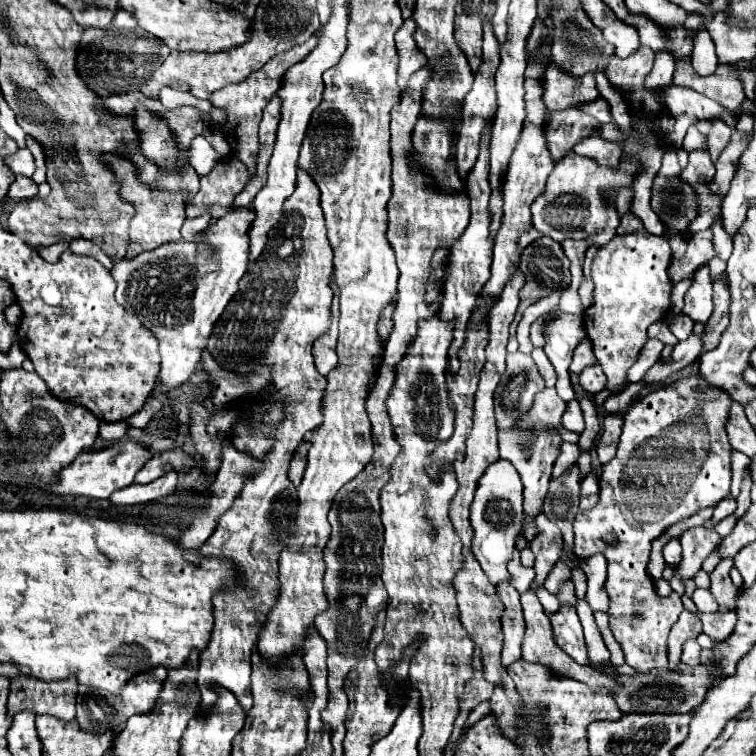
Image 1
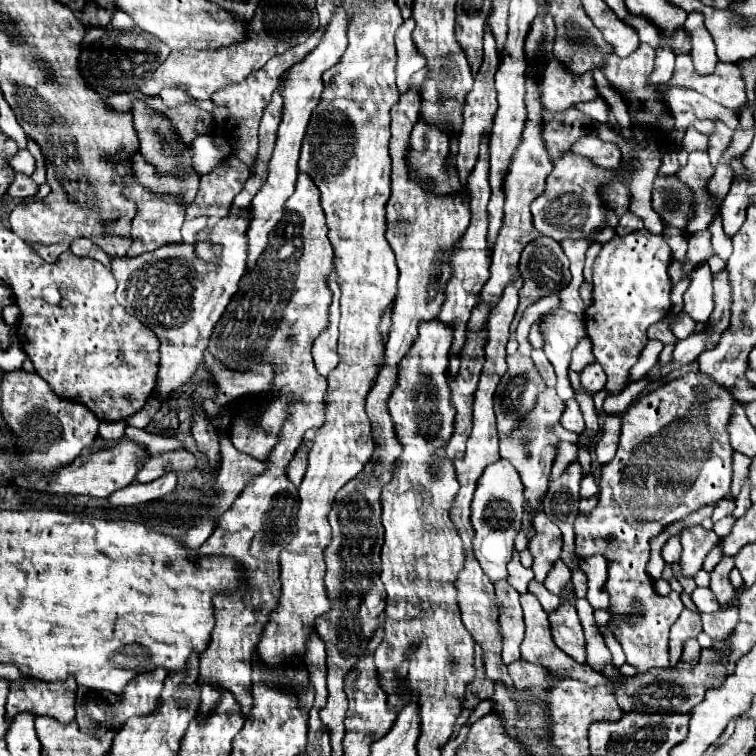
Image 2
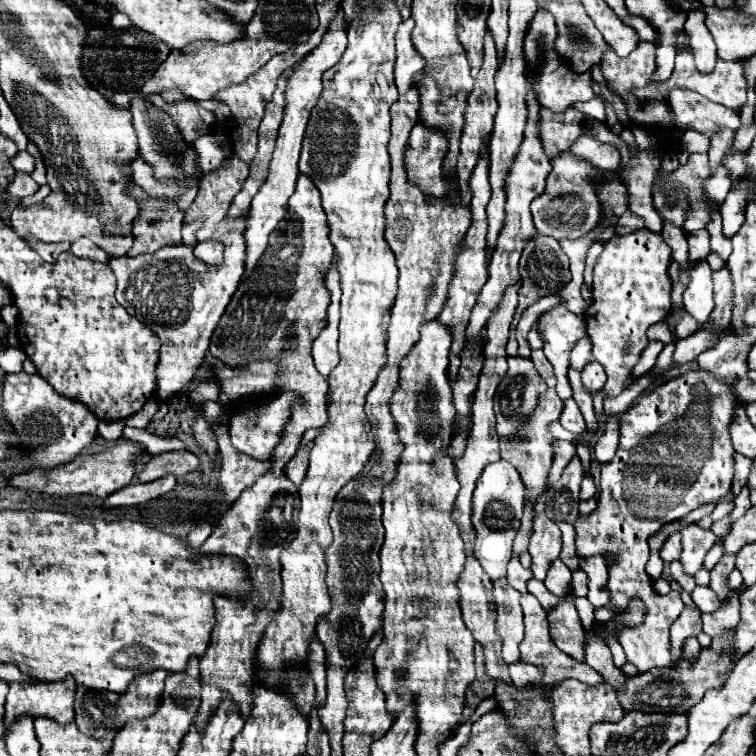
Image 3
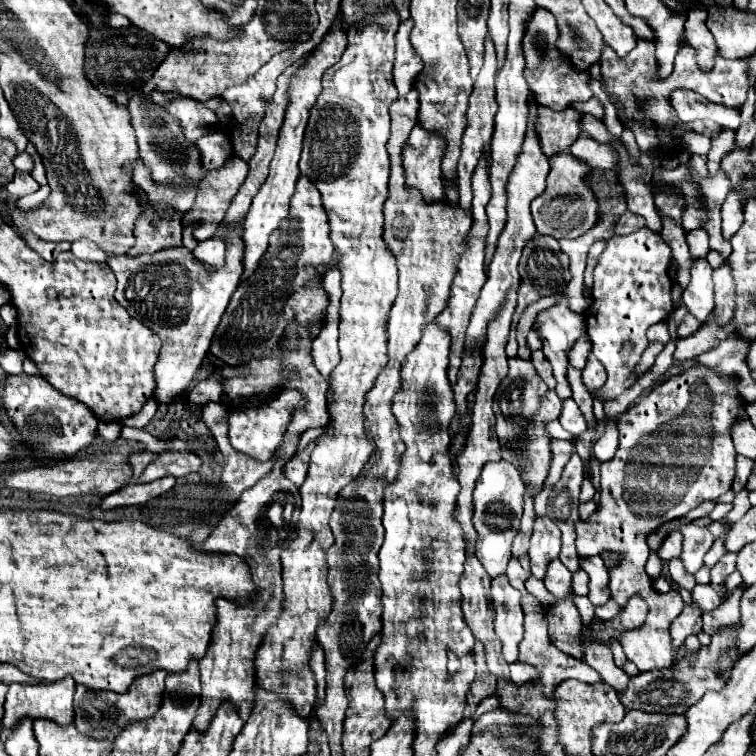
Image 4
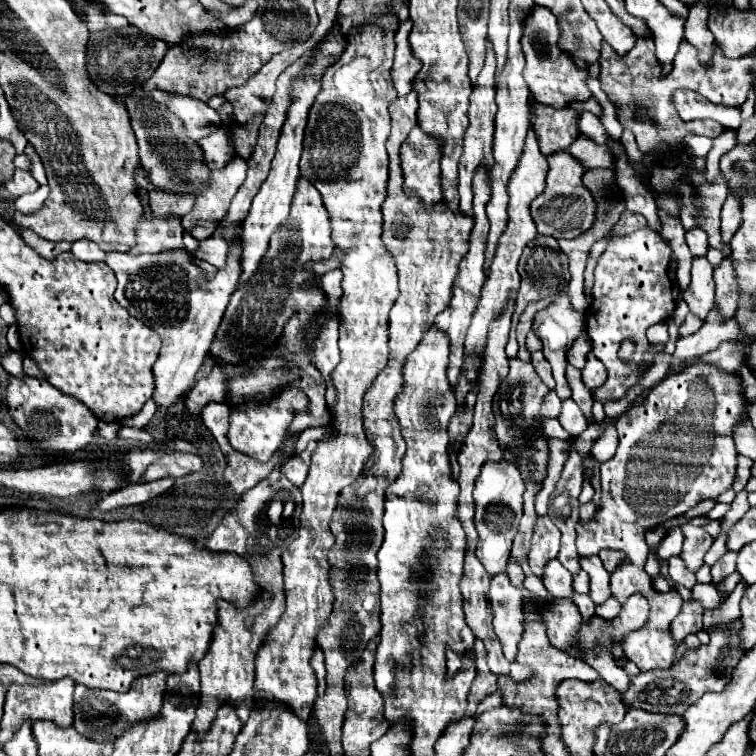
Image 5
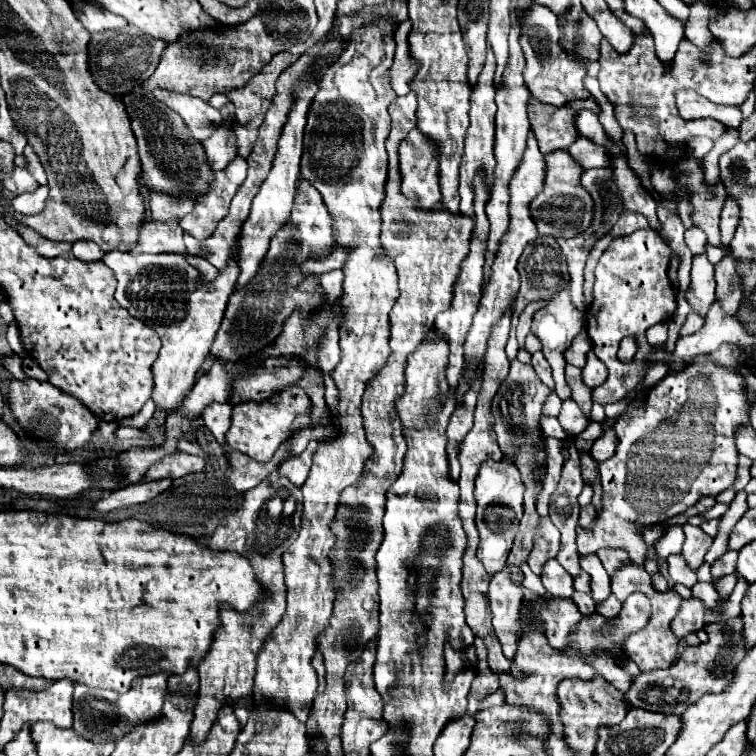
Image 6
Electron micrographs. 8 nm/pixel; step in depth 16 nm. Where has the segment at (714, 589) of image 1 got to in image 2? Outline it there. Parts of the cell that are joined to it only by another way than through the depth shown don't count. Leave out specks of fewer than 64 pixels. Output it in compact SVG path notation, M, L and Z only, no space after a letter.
M722 558L718 562L718 566L710 572L710 578L712 578L710 590L714 592L720 608L732 606L734 604L732 600L736 598L736 588L730 584L728 574L730 574L730 558Z

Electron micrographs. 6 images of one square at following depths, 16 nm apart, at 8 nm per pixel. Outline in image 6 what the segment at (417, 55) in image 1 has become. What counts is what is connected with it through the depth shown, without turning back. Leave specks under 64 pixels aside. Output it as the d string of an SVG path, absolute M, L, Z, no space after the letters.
M408 20L400 22L394 38L396 38L396 54L394 54L394 64L390 68L390 78L392 78L392 88L398 96L408 94L408 76L412 76L412 72L416 72L416 64L412 64L412 56L408 56L408 28L412 28L412 24L408 24Z

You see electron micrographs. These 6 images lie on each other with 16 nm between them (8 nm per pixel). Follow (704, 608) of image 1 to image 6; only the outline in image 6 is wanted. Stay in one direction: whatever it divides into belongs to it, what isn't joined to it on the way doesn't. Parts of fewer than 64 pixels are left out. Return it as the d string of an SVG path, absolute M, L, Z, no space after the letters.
M698 582L698 584L694 584L692 596L700 598L706 604L706 608L714 608L718 604L718 592L714 590L712 582Z

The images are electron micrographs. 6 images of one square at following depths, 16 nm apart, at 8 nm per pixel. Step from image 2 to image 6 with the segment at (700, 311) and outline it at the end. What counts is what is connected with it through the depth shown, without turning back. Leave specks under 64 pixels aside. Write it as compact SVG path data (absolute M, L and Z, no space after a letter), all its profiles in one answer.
M694 256L692 282L684 294L692 312L696 312L698 316L708 314L710 306L714 304L714 288L716 288L714 266L708 262L706 256Z

